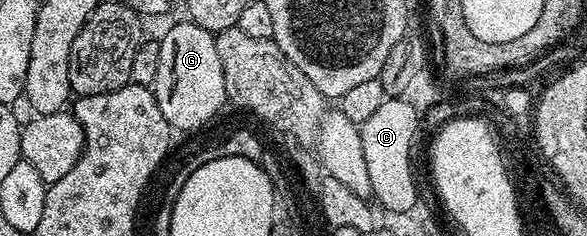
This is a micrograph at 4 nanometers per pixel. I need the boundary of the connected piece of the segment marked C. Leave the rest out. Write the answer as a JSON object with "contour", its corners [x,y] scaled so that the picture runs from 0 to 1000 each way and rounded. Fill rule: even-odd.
{"contour":[[[661,415],[627,517],[613,530],[620,686],[627,686],[627,771],[634,771],[635,843],[664,898],[692,898],[712,847],[712,780],[698,699],[698,640],[712,559],[716,479],[683,415]]]}

